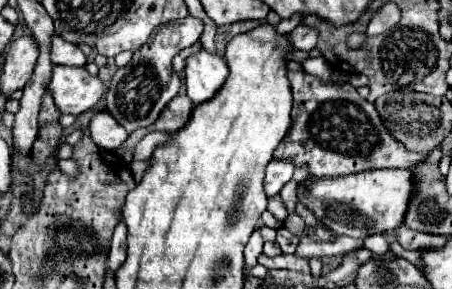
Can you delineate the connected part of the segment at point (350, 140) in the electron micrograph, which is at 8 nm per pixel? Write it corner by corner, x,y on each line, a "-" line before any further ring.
290,71
288,79
294,95
292,127
276,147
274,159
290,159
294,165
306,163
314,177
334,177
366,169
408,169
428,155
404,151
402,145
394,143
374,105
362,99
350,83
324,85
304,71

